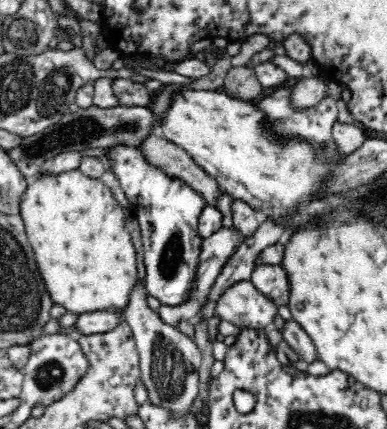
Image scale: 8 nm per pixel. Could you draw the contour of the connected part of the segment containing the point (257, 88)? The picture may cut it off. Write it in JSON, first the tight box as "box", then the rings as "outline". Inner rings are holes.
{"box":[221,65,263,102],"outline":[[[247,65],[231,67],[221,89],[230,97],[251,102],[256,102],[263,90],[254,69],[250,69]]]}

